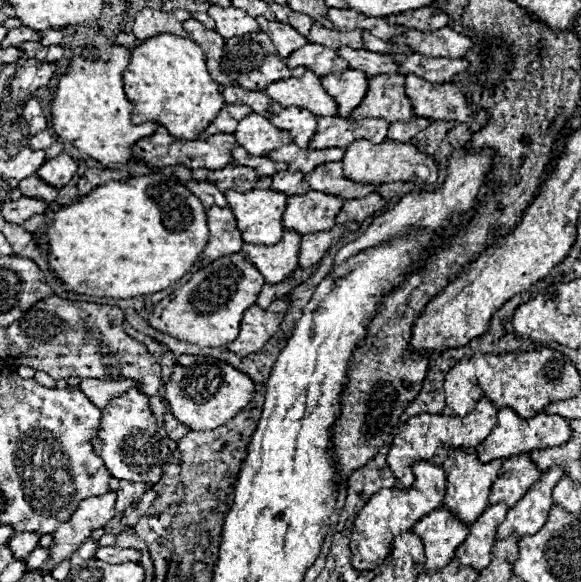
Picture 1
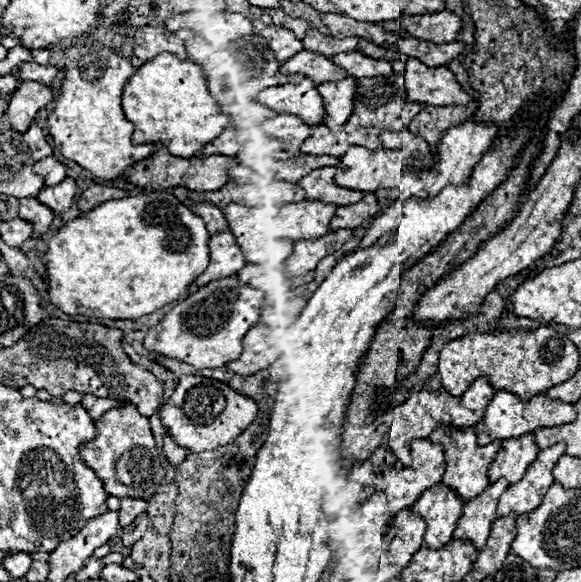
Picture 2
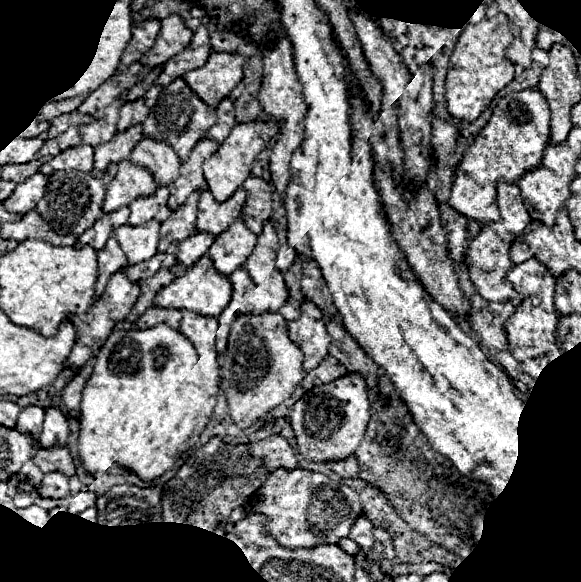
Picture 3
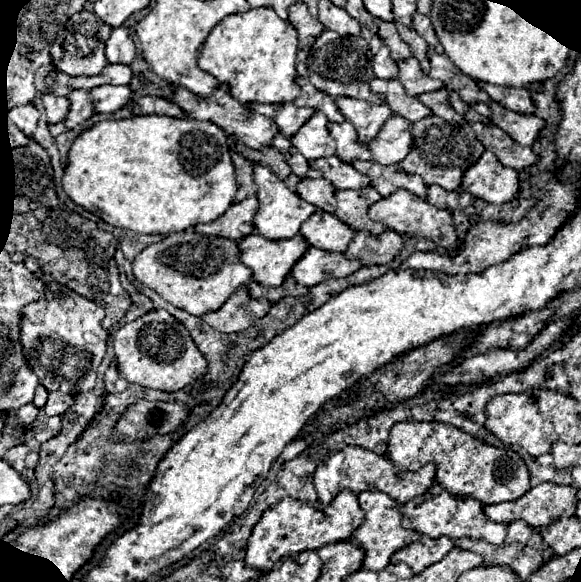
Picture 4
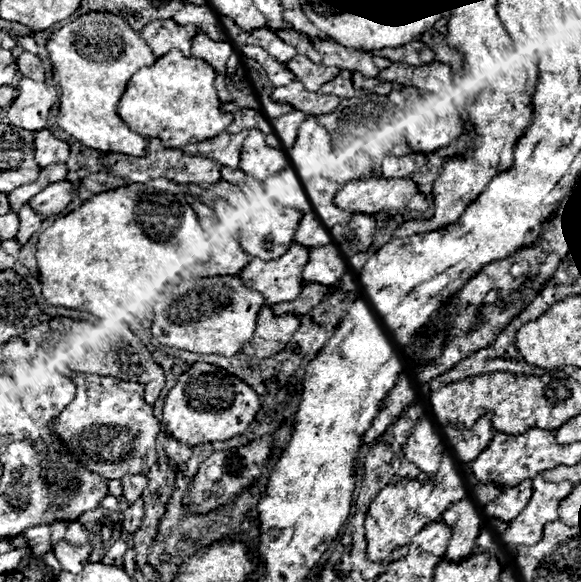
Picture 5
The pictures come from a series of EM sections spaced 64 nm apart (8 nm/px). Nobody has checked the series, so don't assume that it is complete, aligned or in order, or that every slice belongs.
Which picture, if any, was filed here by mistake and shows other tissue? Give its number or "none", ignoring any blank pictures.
none

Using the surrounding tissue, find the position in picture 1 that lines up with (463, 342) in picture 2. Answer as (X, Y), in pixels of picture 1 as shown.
(466, 361)

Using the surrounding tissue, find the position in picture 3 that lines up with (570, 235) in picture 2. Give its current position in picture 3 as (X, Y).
(419, 51)

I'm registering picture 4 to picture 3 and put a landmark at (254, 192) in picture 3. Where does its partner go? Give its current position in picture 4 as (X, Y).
(391, 241)

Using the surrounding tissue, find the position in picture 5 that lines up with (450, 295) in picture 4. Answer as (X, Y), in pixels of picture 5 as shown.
(440, 251)

